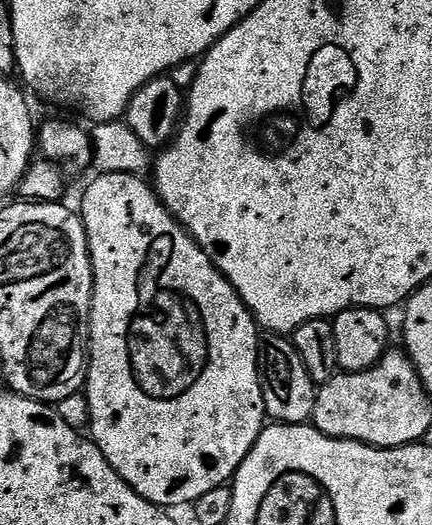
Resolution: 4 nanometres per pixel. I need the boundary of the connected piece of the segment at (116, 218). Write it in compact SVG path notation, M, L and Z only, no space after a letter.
M111 173L110 175L98 174L97 180L90 185L85 191L85 196L81 199L81 207L79 206L79 214L85 232L87 233L87 241L89 242L89 252L91 253L91 265L93 266L93 308L91 309L91 317L89 318L89 345L87 348L87 382L83 388L84 394L89 396L89 404L91 405L91 421L88 430L91 432L91 438L97 444L97 448L105 452L105 456L112 462L113 467L119 473L119 477L123 477L123 481L136 489L143 498L151 501L157 507L162 509L174 509L173 507L185 507L197 502L199 497L203 497L203 493L211 493L211 489L219 489L226 486L232 480L235 474L235 468L243 465L243 461L247 457L247 453L251 453L251 449L255 445L255 441L259 437L259 433L267 425L267 416L265 413L265 398L263 397L263 389L261 388L261 349L259 346L259 328L253 314L245 308L245 302L237 295L237 290L230 285L225 279L225 274L211 261L211 257L207 257L207 253L197 242L190 237L188 231L178 223L177 218L172 215L164 203L162 203L156 190L148 182L144 183L141 175L128 175L127 173Z

